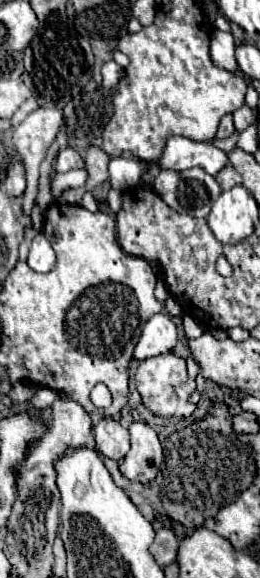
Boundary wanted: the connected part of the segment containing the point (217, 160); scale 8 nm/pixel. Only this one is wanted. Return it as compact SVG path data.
M170 136L164 144L164 152L154 162L138 162L138 180L140 174L150 170L152 166L172 168L172 170L188 170L194 166L204 168L208 174L218 174L228 164L226 152L212 146L212 142L194 142L184 136Z

